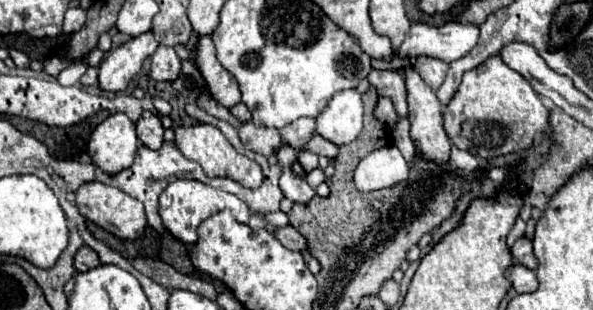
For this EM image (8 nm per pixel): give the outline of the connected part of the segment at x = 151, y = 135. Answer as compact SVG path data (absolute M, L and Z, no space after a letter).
M144 111L142 117L136 123L138 129L138 139L148 147L148 149L160 149L164 143L164 127L160 123L160 117L154 113Z

